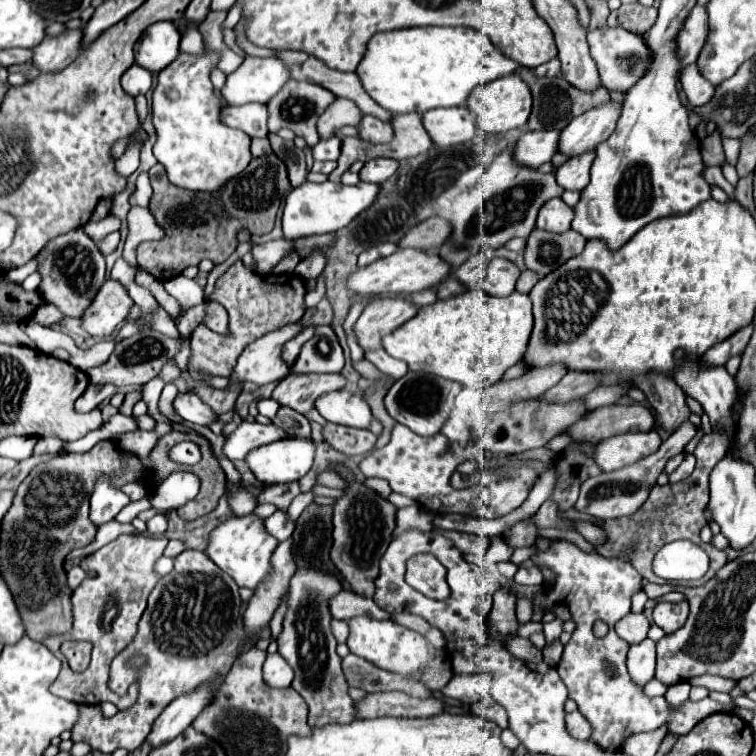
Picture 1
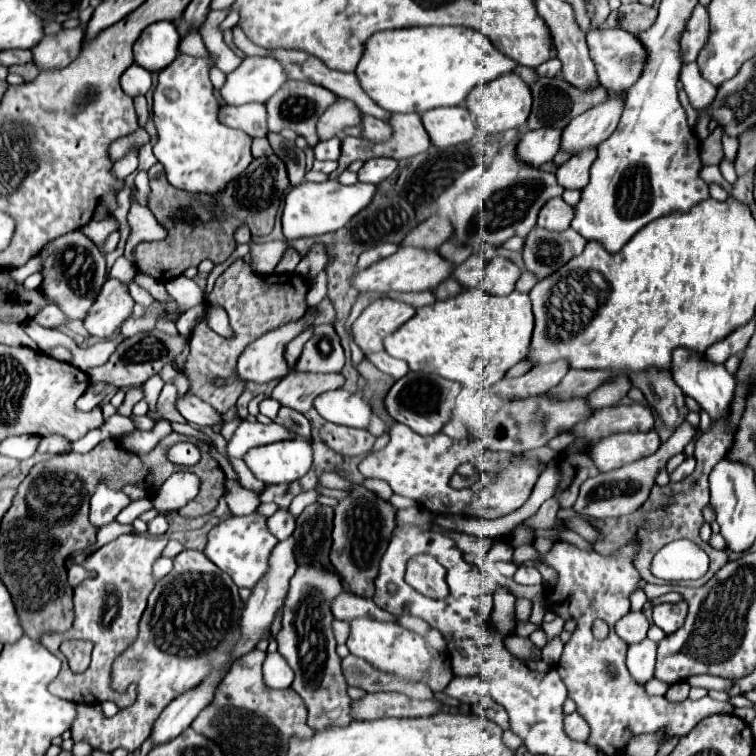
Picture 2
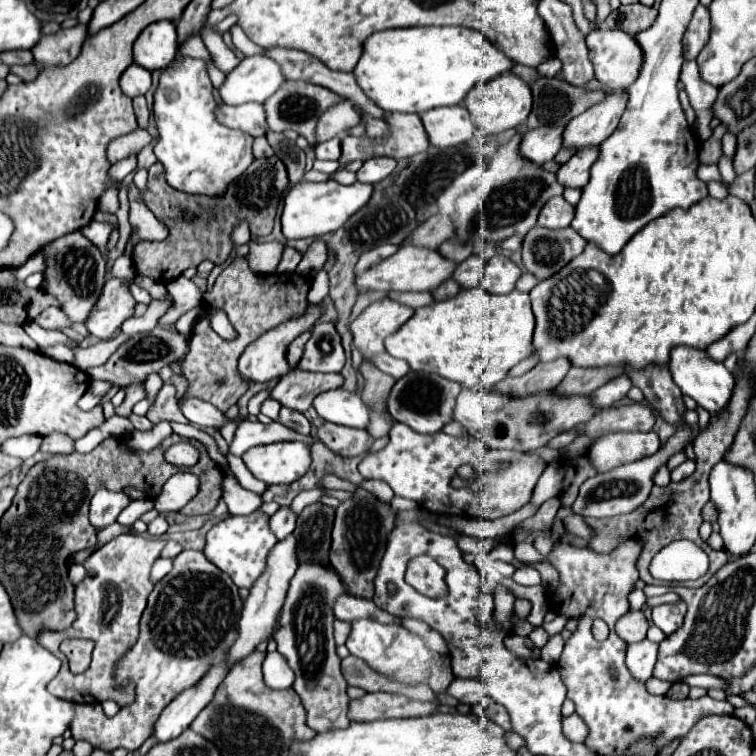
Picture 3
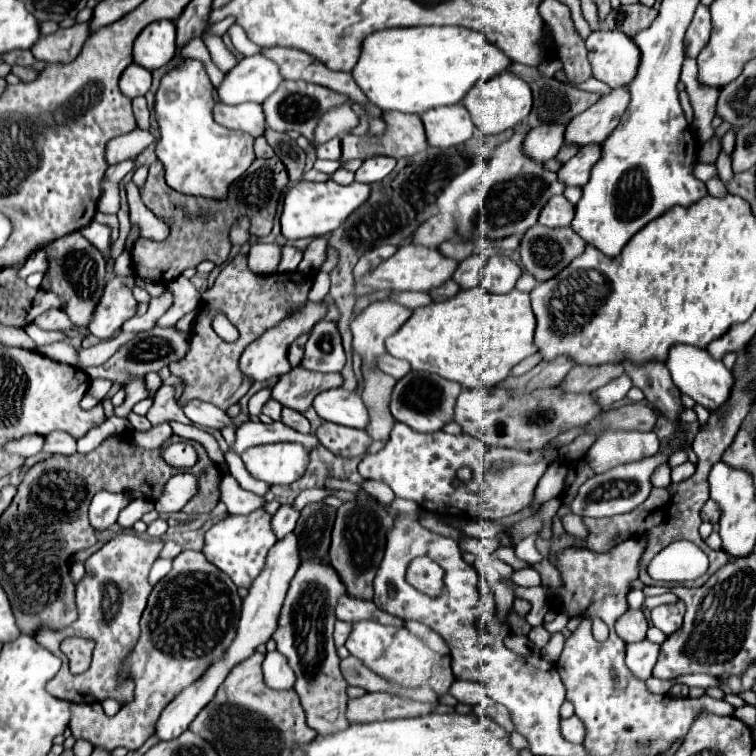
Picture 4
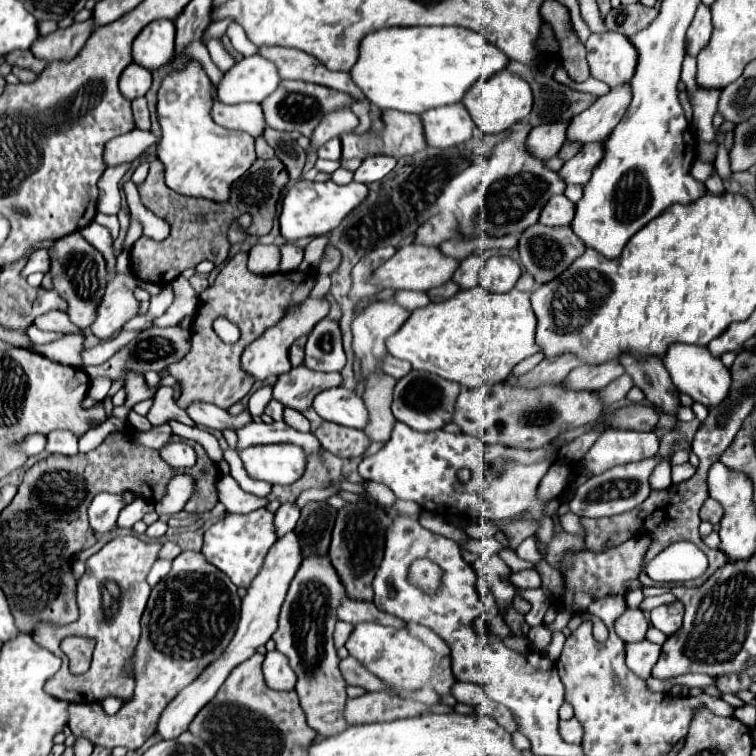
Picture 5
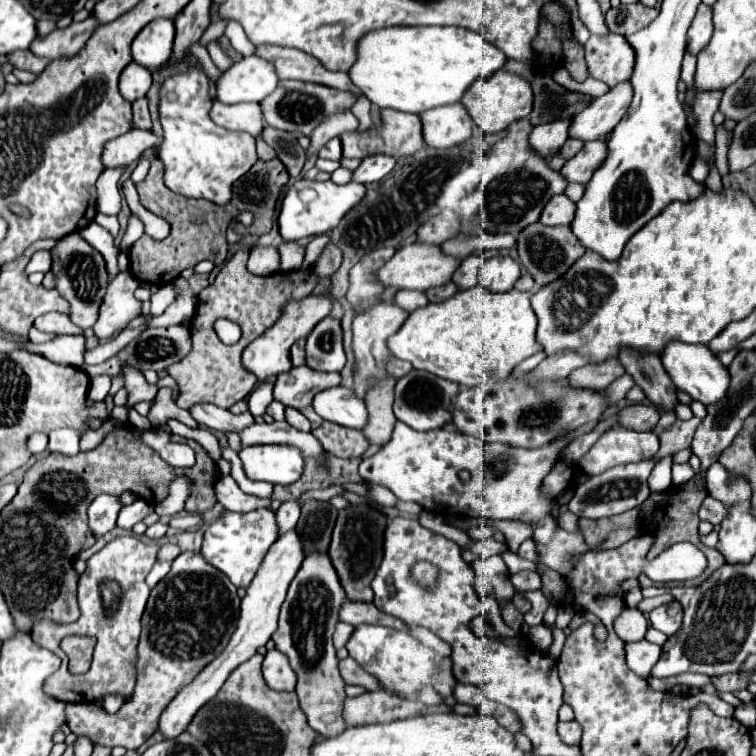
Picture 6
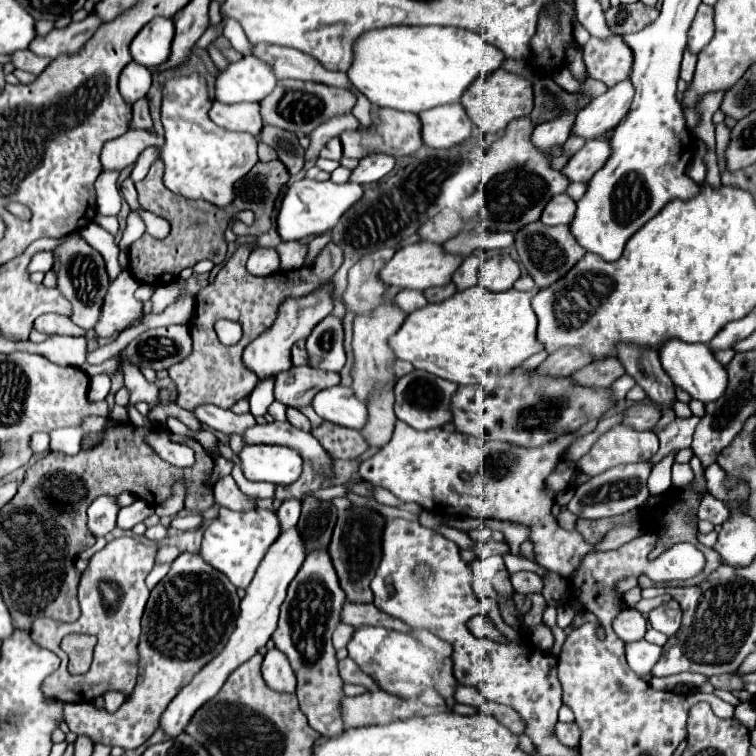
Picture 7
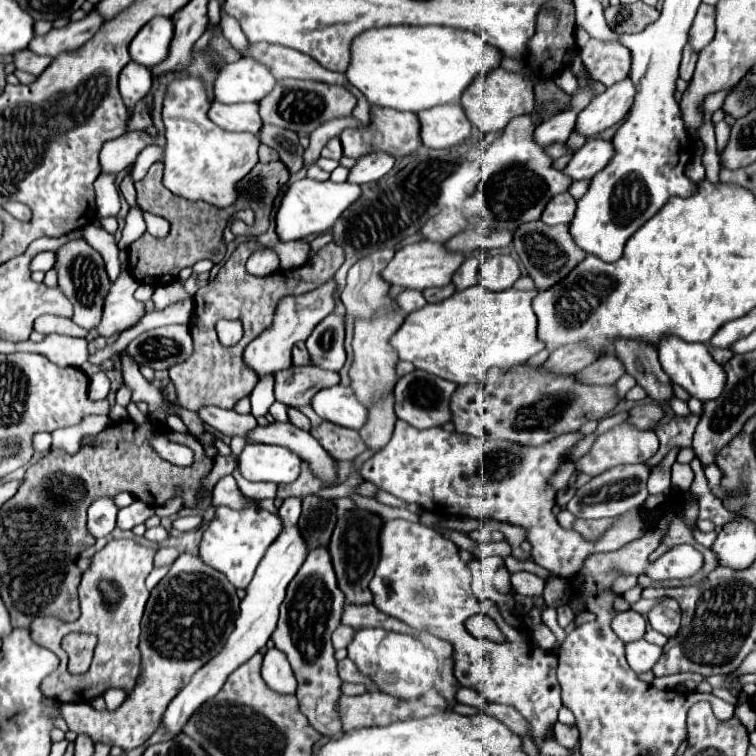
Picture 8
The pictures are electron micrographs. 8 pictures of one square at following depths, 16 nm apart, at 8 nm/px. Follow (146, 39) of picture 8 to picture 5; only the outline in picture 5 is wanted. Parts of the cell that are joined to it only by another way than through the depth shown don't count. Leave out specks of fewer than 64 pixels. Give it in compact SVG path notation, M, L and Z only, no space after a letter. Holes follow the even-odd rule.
M160 18L144 26L132 44L134 62L148 70L156 70L168 64L174 58L174 34L172 20Z

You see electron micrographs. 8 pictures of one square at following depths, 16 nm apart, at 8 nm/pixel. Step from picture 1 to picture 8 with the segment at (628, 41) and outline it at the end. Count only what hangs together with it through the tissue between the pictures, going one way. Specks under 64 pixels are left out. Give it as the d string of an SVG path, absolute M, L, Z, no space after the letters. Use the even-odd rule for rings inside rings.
M590 38L586 46L580 48L580 56L590 76L602 82L606 88L630 74L630 54L616 42L598 42Z

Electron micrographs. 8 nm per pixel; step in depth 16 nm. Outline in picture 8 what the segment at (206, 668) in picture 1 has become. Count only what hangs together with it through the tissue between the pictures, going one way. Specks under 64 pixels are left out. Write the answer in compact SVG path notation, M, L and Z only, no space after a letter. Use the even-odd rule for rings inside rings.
M178 556L146 602L140 634L142 668L136 686L118 710L112 712L98 712L88 702L63 703L60 710L68 730L88 734L94 742L120 746L122 750L144 744L160 726L162 714L172 698L190 682L190 676L222 650L226 638L234 630L236 616L236 588L220 572L198 560L198 556Z

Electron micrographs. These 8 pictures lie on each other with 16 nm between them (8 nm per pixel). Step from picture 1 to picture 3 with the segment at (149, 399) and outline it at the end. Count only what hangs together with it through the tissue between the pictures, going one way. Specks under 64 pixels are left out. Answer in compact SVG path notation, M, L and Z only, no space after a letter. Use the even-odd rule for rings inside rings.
M150 374L150 376L148 376L148 380L146 380L144 384L146 384L148 400L150 400L150 402L154 402L154 400L156 400L158 390L160 390L160 388L162 388L162 384L164 384L164 382L162 382L162 378L160 378L158 374Z

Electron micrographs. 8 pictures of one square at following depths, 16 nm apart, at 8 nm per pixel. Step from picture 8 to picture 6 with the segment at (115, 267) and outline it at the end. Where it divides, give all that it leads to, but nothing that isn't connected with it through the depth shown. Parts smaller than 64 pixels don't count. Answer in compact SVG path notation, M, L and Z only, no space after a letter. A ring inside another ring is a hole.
M96 222L88 224L80 234L90 246L94 246L104 256L106 270L108 270L108 264L110 264L108 274L110 274L110 278L114 278L118 274L118 258L116 258L116 246L114 246L112 234L106 228L102 228L100 224L96 224Z

